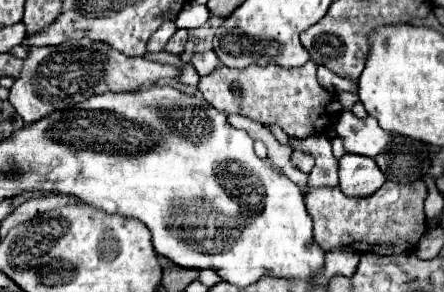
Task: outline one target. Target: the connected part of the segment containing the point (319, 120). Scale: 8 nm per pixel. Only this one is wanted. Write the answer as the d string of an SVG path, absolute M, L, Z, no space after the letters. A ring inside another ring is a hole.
M314 61L292 69L282 69L278 65L250 65L246 69L230 69L220 65L210 75L200 77L198 89L214 109L224 113L240 113L264 125L278 125L292 137L322 133L335 122L341 110L338 96L318 85Z

